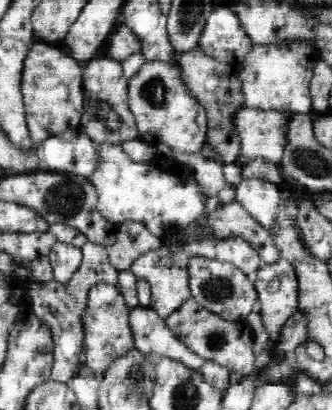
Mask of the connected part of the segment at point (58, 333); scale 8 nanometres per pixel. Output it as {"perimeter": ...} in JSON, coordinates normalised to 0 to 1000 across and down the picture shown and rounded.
{"perimeter":[[[256,590],[241,602],[247,644],[238,659],[202,688],[154,688],[136,702],[114,702],[108,693],[87,693],[99,715],[99,749],[105,773],[136,785],[157,822],[157,900],[154,924],[205,934],[238,905],[244,863],[256,854],[259,783],[265,780],[262,732],[277,698],[301,683],[346,685],[352,666],[334,651],[325,605],[313,598]]]}

